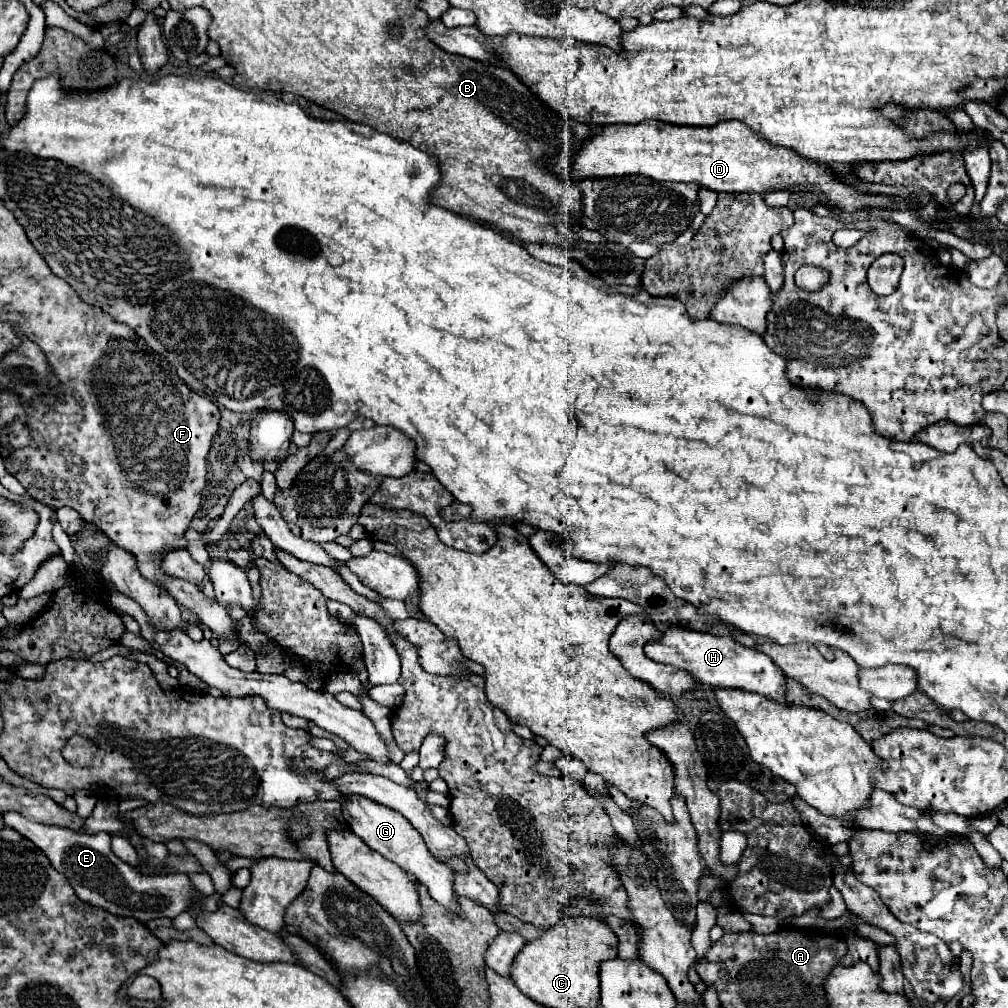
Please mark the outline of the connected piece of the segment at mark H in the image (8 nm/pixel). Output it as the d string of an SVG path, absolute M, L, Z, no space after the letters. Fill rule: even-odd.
M668 628L662 640L646 644L646 654L654 662L676 666L694 676L694 680L704 688L738 688L746 692L756 692L778 704L788 704L786 700L786 680L778 666L766 656L752 648L736 644L730 636L714 636L708 632L694 632L686 628Z

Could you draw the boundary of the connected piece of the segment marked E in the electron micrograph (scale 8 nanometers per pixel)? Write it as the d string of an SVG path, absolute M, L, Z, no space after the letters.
M6 812L4 824L10 828L16 828L22 836L32 840L52 862L52 868L62 872L68 882L72 884L76 896L92 906L106 908L112 914L118 916L134 916L142 924L146 924L152 918L176 918L182 914L192 902L196 888L188 880L186 874L158 874L158 876L146 876L138 872L138 868L126 864L110 850L110 834L98 832L98 834L80 834L72 832L68 828L58 826L44 826L38 822L30 822L18 812Z

